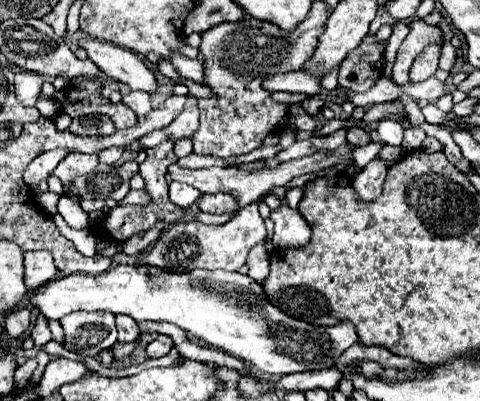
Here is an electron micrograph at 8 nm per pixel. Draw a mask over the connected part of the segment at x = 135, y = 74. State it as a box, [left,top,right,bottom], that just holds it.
[79,39,159,95]

